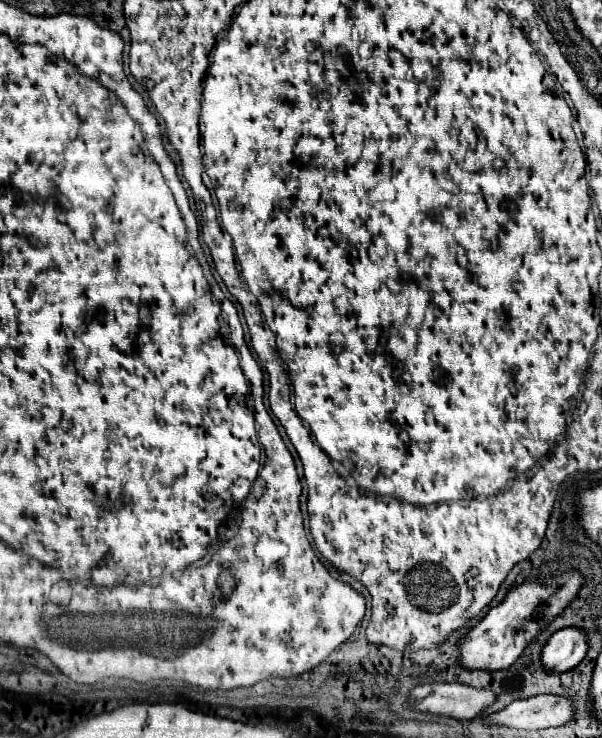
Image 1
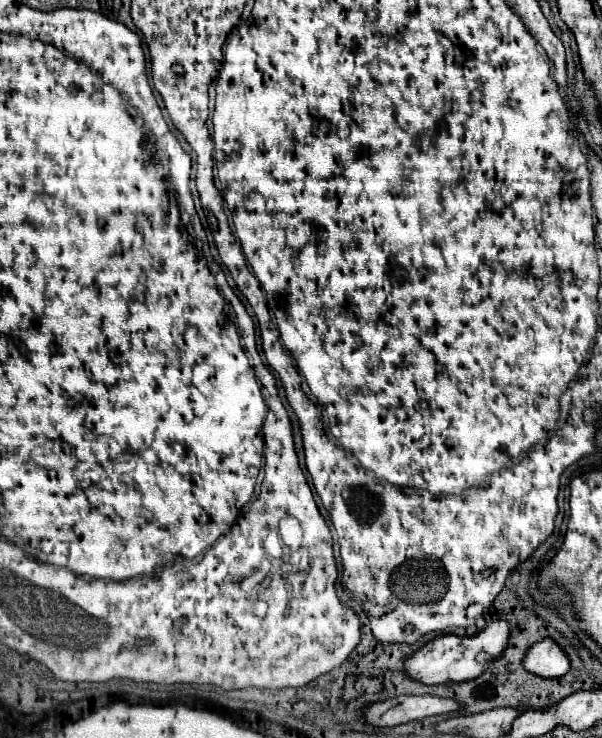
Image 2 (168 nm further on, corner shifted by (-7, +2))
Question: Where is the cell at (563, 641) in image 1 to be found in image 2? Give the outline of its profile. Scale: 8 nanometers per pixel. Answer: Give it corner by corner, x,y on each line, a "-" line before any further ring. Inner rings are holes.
546,638
528,648
526,656
522,658
522,666
526,672
540,678
560,678
568,672
570,662
566,652
554,640

